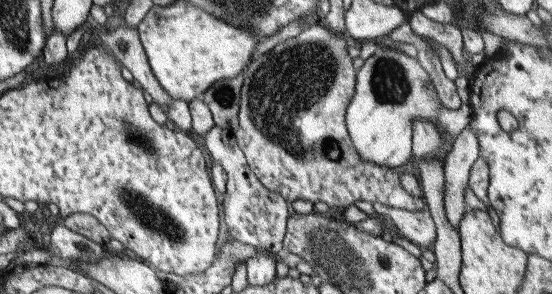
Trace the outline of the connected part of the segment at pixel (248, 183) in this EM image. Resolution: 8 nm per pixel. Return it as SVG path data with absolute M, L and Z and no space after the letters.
M214 125L204 136L204 146L210 152L212 160L221 164L228 179L224 195L224 220L229 226L228 232L235 240L270 252L281 252L283 238L287 231L287 220L292 210L290 203L277 192L263 185L252 172L243 150L236 144L232 134L222 127Z

